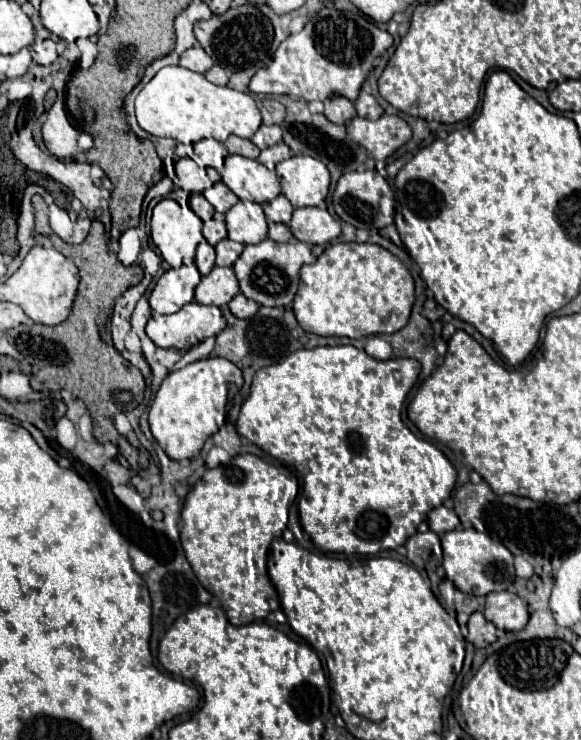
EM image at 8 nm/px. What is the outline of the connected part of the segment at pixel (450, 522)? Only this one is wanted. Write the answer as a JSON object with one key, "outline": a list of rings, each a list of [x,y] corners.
{"outline":[[[439,506],[435,508],[433,512],[429,512],[429,518],[427,518],[427,524],[433,532],[437,534],[443,534],[443,532],[449,532],[449,530],[455,530],[461,526],[455,510],[449,510],[445,506]]]}

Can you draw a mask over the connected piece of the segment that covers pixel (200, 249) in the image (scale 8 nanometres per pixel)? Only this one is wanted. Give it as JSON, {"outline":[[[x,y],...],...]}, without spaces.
{"outline":[[[201,242],[197,246],[197,258],[195,258],[195,262],[197,262],[197,268],[199,268],[199,272],[203,276],[209,274],[211,268],[215,266],[215,250],[213,250],[213,246],[207,244],[207,242]]]}

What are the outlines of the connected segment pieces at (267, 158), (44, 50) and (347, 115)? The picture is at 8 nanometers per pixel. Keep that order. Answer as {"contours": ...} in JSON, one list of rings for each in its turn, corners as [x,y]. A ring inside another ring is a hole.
{"contours":[[[[279,142],[279,144],[271,146],[271,148],[261,150],[261,154],[259,154],[257,162],[261,162],[263,166],[267,166],[267,168],[273,172],[273,170],[275,170],[275,164],[277,164],[277,162],[281,162],[281,160],[285,160],[285,158],[289,158],[289,156],[291,156],[289,146],[287,146],[285,142]]],[[[51,39],[37,40],[29,50],[31,50],[33,62],[37,64],[47,66],[57,60],[57,46],[55,46],[55,41]]],[[[333,96],[325,100],[325,118],[331,120],[333,124],[347,124],[357,116],[355,106],[351,100],[343,96]]]]}

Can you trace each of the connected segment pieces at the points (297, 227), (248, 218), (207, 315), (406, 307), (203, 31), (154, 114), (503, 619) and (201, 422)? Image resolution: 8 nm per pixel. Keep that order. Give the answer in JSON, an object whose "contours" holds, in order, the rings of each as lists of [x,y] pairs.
{"contours":[[[[297,208],[289,228],[297,240],[319,246],[329,244],[341,234],[341,224],[321,208]]],[[[237,202],[227,212],[229,238],[241,244],[259,244],[267,238],[267,220],[263,208],[255,202]]],[[[197,302],[185,304],[181,312],[171,316],[153,314],[147,322],[147,336],[159,348],[189,348],[197,342],[219,334],[225,328],[225,318],[217,306]]],[[[337,242],[325,248],[315,264],[307,264],[301,268],[299,278],[301,280],[297,296],[293,300],[293,312],[301,328],[317,336],[365,338],[371,334],[393,334],[407,324],[415,302],[415,284],[409,270],[399,262],[397,256],[369,242]]],[[[243,4],[229,8],[225,14],[215,14],[207,22],[205,20],[197,22],[195,36],[203,50],[211,58],[215,58],[217,64],[225,66],[231,72],[239,72],[269,56],[269,48],[273,42],[273,26],[259,8],[255,8],[253,4]]],[[[181,66],[161,68],[151,78],[151,82],[147,82],[145,88],[137,94],[135,112],[137,112],[137,122],[145,132],[159,136],[159,138],[171,138],[171,140],[177,140],[183,144],[195,144],[203,138],[215,138],[219,142],[225,142],[227,136],[231,136],[231,134],[235,134],[239,138],[251,138],[257,132],[257,128],[261,126],[261,112],[249,94],[231,90],[227,86],[221,88],[221,86],[209,82],[203,74],[191,72]]],[[[491,592],[485,596],[485,618],[501,630],[519,632],[529,620],[529,606],[517,594]]],[[[203,358],[203,360],[197,360],[193,364],[187,364],[185,368],[177,370],[177,372],[169,372],[169,376],[163,380],[163,384],[157,390],[155,400],[149,408],[149,426],[151,426],[151,432],[157,440],[157,444],[165,450],[165,454],[171,460],[177,460],[177,462],[193,460],[195,456],[199,456],[205,440],[217,432],[217,425],[221,427],[225,424],[228,388],[232,380],[241,380],[241,386],[243,386],[241,370],[225,358]]]]}

